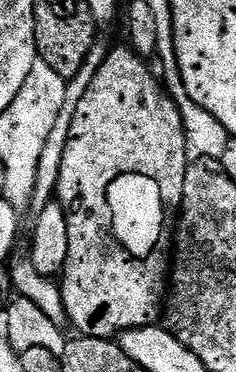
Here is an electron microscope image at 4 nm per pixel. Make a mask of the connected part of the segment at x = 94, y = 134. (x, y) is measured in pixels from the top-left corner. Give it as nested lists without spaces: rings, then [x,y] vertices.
[[[130,47],[112,48],[108,52],[107,58],[97,71],[96,78],[89,84],[88,93],[81,99],[81,103],[77,104],[76,115],[69,130],[69,141],[65,146],[64,158],[61,162],[57,201],[67,214],[69,241],[67,262],[64,263],[61,272],[61,280],[63,279],[61,292],[68,322],[72,326],[76,325],[79,328],[76,330],[85,337],[115,339],[131,329],[156,324],[160,320],[161,310],[165,305],[165,294],[169,289],[169,254],[173,249],[173,234],[177,228],[177,221],[173,214],[183,204],[185,171],[189,158],[181,111],[171,94],[167,92],[164,82],[158,76],[155,78],[147,65],[150,64]]]

